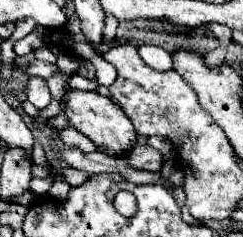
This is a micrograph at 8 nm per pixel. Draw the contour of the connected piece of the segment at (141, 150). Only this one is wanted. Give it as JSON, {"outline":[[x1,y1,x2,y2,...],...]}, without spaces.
{"outline":[[137,144,123,158,129,162,129,166,133,166,137,170,159,172,161,166,163,166,163,154,159,150,155,150,153,146,149,146,149,144]]}

